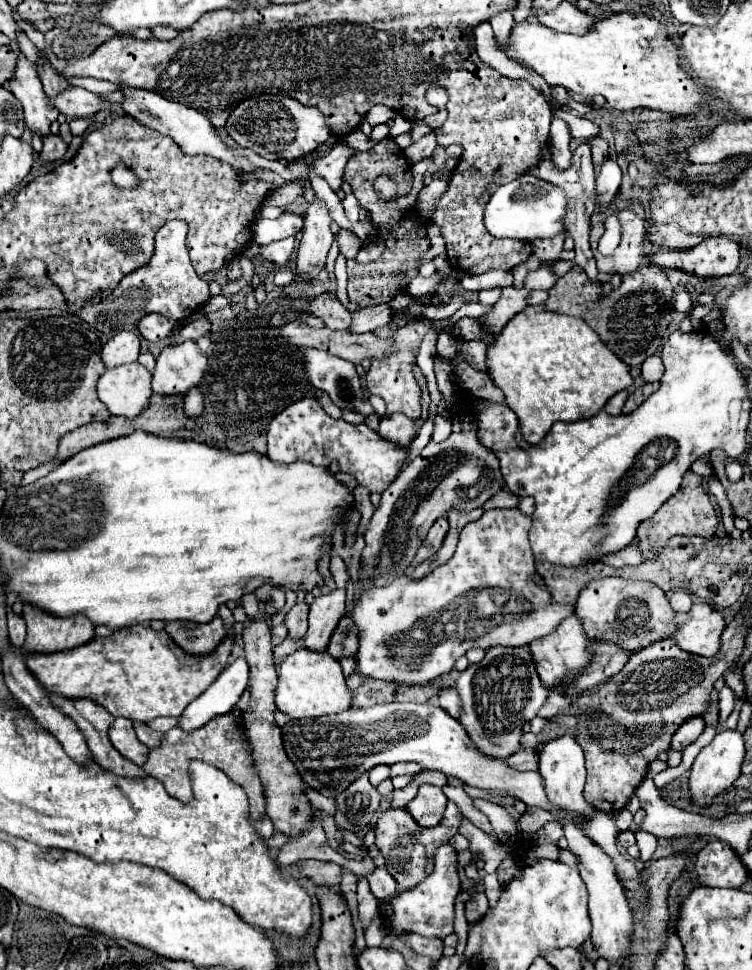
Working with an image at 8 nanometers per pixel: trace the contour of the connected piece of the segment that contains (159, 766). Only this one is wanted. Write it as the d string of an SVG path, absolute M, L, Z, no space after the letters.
M230 712L230 714L224 714L220 718L214 718L212 722L208 722L208 726L202 726L200 730L194 730L192 734L184 734L178 726L174 726L170 732L166 732L162 746L150 750L150 756L148 756L148 762L144 764L144 770L150 776L154 776L156 780L160 780L164 784L164 788L168 790L168 794L178 798L180 802L190 802L194 798L190 778L188 778L190 760L208 762L208 764L220 768L224 774L228 774L228 778L232 782L242 786L244 792L248 794L252 822L262 820L266 816L264 786L262 786L260 776L256 772L254 758L250 756L250 744L246 742L246 730L244 730L244 722L242 722L240 712L236 712L236 714Z

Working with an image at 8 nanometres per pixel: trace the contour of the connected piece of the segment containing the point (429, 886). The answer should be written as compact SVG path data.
M450 844L440 846L434 862L436 862L434 872L428 878L424 878L420 886L390 898L394 910L391 923L393 929L385 937L381 947L390 949L397 932L414 932L426 938L440 938L440 940L444 940L448 934L454 932L454 898L460 890L460 878L456 870L456 850Z

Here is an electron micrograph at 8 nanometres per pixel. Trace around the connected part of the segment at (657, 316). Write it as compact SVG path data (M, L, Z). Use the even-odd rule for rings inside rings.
M642 264L638 270L624 274L622 284L614 288L610 294L602 296L602 286L594 284L584 270L572 266L558 282L548 290L546 308L558 314L582 318L600 340L624 362L630 370L640 370L642 362L662 348L668 326L672 322L674 312L674 288L668 276L658 266Z

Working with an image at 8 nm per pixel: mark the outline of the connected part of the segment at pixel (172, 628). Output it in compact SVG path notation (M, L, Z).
M216 616L212 622L198 624L198 622L166 622L164 630L170 634L170 638L180 646L186 654L198 654L206 656L216 650L216 646L228 636L224 630L222 620Z

